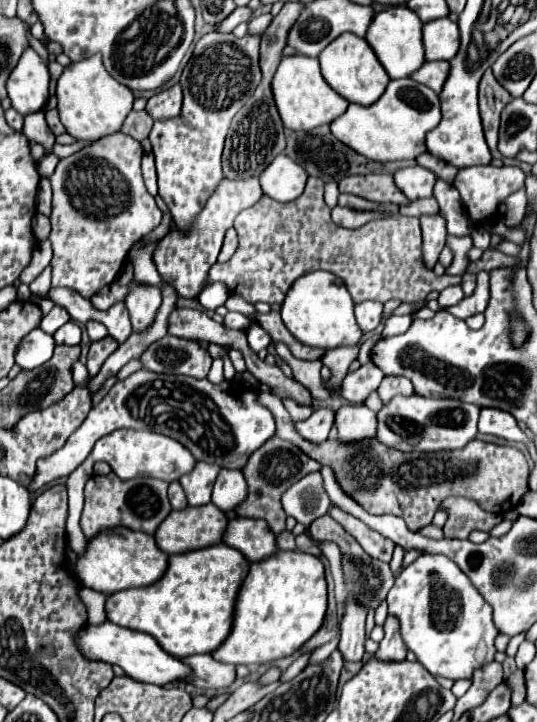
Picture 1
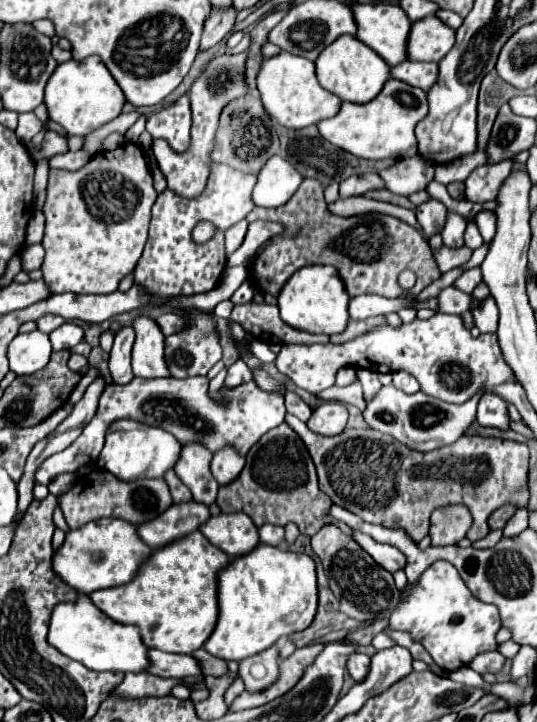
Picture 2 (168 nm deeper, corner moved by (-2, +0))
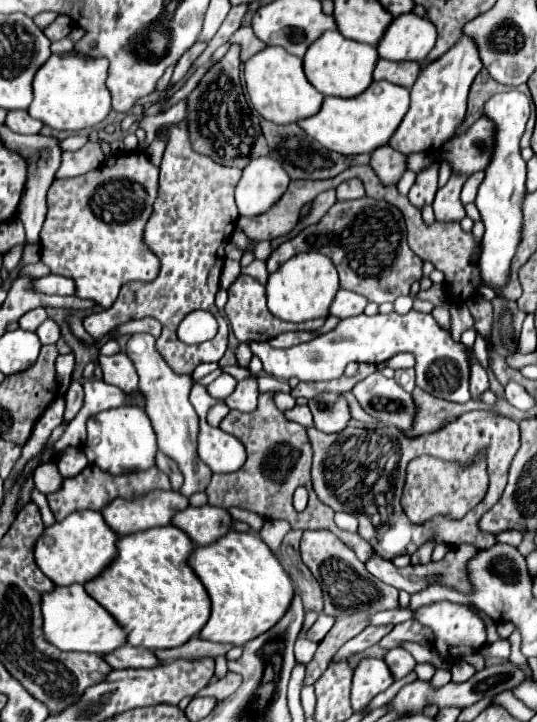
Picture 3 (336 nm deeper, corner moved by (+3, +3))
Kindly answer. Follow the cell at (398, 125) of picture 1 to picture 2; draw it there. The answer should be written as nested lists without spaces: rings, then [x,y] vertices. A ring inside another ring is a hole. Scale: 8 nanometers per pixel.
[[[389,78],[383,90],[367,104],[341,102],[339,112],[317,124],[319,134],[333,146],[351,152],[357,158],[381,160],[381,158],[409,158],[417,154],[415,126],[427,116],[427,94],[421,88],[409,86],[395,78]]]

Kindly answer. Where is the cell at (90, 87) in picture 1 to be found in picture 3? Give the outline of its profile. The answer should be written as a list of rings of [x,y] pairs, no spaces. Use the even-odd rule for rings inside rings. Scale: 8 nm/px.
[[[74,53],[52,55],[44,67],[36,73],[34,79],[34,101],[28,107],[28,113],[40,119],[44,125],[58,131],[80,131],[96,127],[104,121],[112,109],[110,91],[106,87],[108,61],[90,59]]]

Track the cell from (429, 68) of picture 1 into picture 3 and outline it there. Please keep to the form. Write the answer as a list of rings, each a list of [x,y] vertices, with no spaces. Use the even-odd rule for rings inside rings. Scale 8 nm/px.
[[[380,59],[374,71],[374,81],[386,79],[394,85],[402,85],[406,89],[412,87],[412,83],[418,79],[422,65],[416,61],[388,61]]]

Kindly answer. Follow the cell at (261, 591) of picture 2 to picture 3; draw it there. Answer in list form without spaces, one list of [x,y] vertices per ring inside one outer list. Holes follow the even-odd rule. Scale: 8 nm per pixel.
[[[230,531],[214,545],[194,549],[190,565],[212,599],[212,615],[200,631],[200,639],[242,647],[272,629],[288,611],[294,599],[294,581],[270,547],[254,535],[254,531]]]

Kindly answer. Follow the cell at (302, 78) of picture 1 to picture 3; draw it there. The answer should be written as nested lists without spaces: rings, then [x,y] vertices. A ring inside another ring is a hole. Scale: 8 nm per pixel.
[[[266,47],[244,63],[244,81],[254,105],[254,112],[260,113],[260,119],[268,119],[278,125],[298,123],[300,119],[312,117],[320,111],[324,95],[316,91],[304,75],[302,59],[290,55],[282,47]]]

